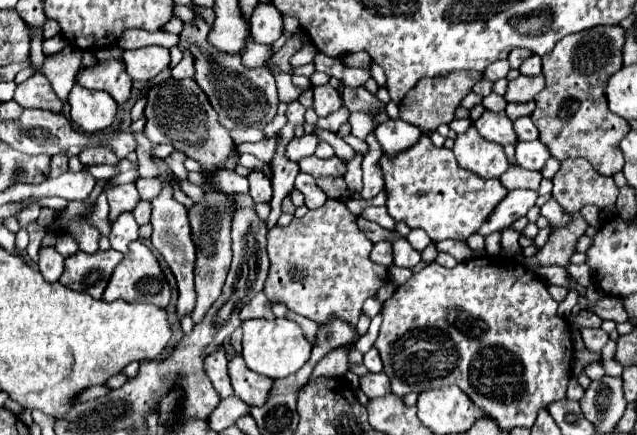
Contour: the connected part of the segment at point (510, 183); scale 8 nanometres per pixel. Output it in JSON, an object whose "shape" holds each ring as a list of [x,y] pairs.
{"shape":[[[509,167],[509,171],[505,171],[505,175],[501,177],[503,187],[511,189],[539,189],[541,183],[541,173],[539,171],[525,171],[521,167]]]}

